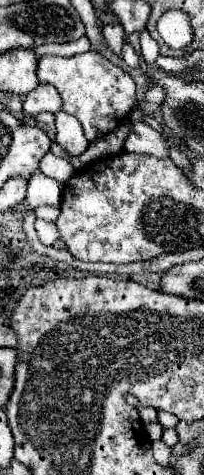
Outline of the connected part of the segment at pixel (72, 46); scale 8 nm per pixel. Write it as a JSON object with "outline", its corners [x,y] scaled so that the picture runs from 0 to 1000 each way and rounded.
{"outline":[[[392,78],[392,82],[363,82],[363,86],[333,86],[333,91],[284,91],[284,95],[196,95],[176,99],[176,116],[206,120],[206,116],[235,116],[235,112],[275,112],[275,116],[314,116],[314,120],[348,120],[373,114],[441,107],[446,95],[431,86],[431,78]]]}

